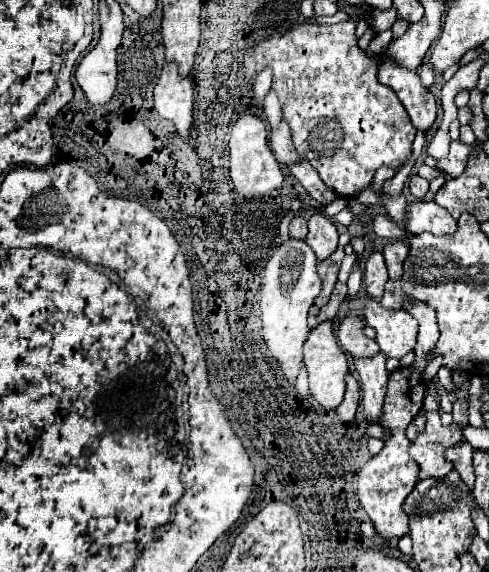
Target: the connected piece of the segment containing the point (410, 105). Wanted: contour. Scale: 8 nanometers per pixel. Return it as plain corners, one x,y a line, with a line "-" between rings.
386,61
378,71
378,79
396,91
398,99
410,115
412,125
418,131
426,133
436,121
438,107
434,95
420,83
418,75
414,71
394,65
392,61

